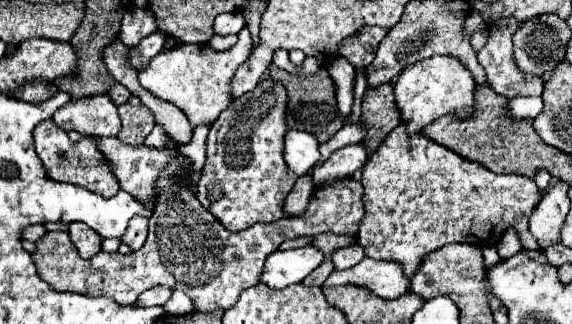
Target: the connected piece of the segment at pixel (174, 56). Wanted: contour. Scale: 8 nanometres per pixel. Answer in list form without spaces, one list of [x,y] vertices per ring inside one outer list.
[[[243,27],[239,33],[239,41],[233,45],[233,49],[227,51],[213,51],[207,45],[179,45],[179,49],[169,49],[159,53],[147,69],[139,73],[139,83],[151,91],[155,97],[163,101],[171,101],[181,109],[191,125],[201,123],[213,123],[223,109],[229,107],[231,95],[229,95],[229,81],[235,73],[235,69],[247,61],[251,53],[251,35],[249,29]]]

